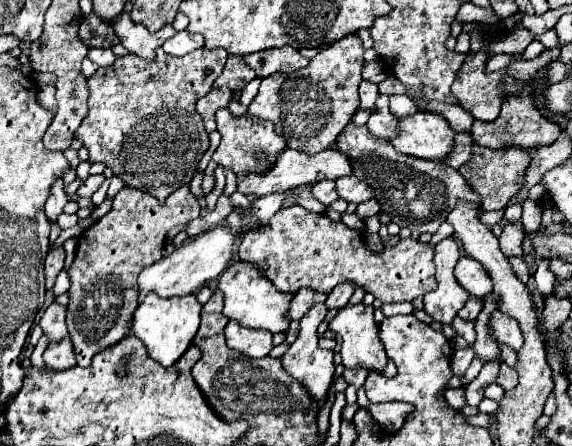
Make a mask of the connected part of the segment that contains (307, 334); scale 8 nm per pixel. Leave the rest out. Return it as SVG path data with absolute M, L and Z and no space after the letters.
M315 304L303 318L301 318L301 330L297 340L289 346L287 354L281 358L283 368L295 378L299 380L309 392L311 396L315 396L315 400L319 400L319 404L325 402L327 392L331 388L331 378L333 378L333 350L323 350L319 348L319 336L317 336L317 326L325 320L327 314L327 306L325 304Z

